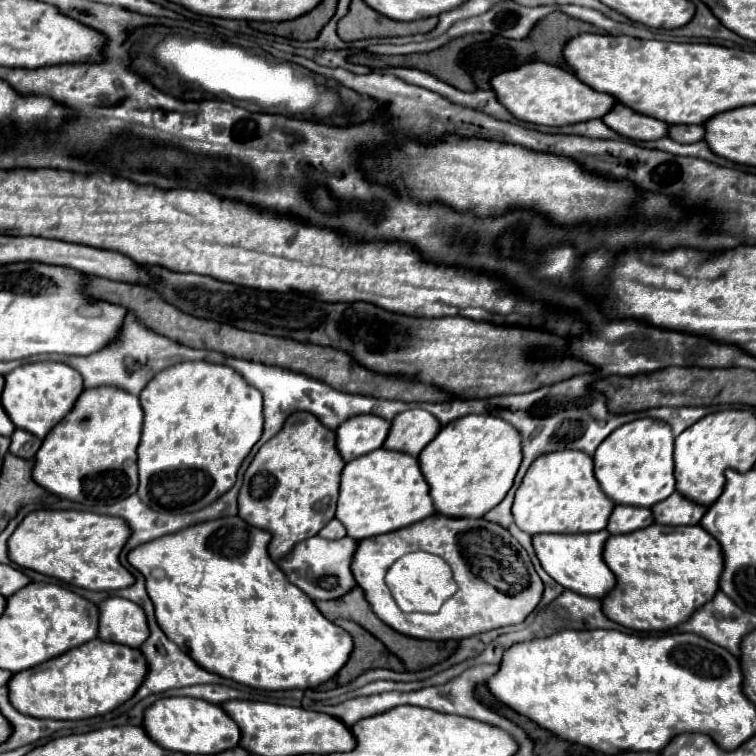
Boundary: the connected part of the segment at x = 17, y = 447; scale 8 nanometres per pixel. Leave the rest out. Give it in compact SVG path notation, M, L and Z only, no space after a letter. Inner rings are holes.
M15 429L15 433L11 435L11 447L9 451L17 457L23 457L23 459L33 459L35 453L39 451L41 447L41 439L35 439L35 435L31 435L29 431L23 431L23 429Z

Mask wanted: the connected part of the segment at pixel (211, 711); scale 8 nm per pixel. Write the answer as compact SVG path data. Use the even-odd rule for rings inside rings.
M163 697L155 701L145 711L143 727L147 735L163 749L185 755L217 755L237 747L241 741L239 725L221 709L221 705L193 697Z

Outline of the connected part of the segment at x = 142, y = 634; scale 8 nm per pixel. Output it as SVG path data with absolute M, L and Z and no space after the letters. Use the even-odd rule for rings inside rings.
M107 597L99 605L99 639L127 647L141 647L149 635L143 609L123 597Z

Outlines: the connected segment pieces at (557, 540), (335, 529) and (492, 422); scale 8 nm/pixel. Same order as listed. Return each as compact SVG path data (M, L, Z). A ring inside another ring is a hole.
M597 531L597 533L583 533L583 535L549 535L541 533L533 537L533 545L539 557L541 567L565 589L575 591L583 597L603 599L613 587L615 587L615 575L603 561L603 547L609 539L609 533Z
M331 519L331 521L319 531L319 535L325 537L325 539L341 539L341 537L345 537L347 533L345 533L345 527L343 527L337 519Z
M467 415L447 423L419 455L435 511L447 517L483 517L503 501L521 465L521 435L499 417Z

